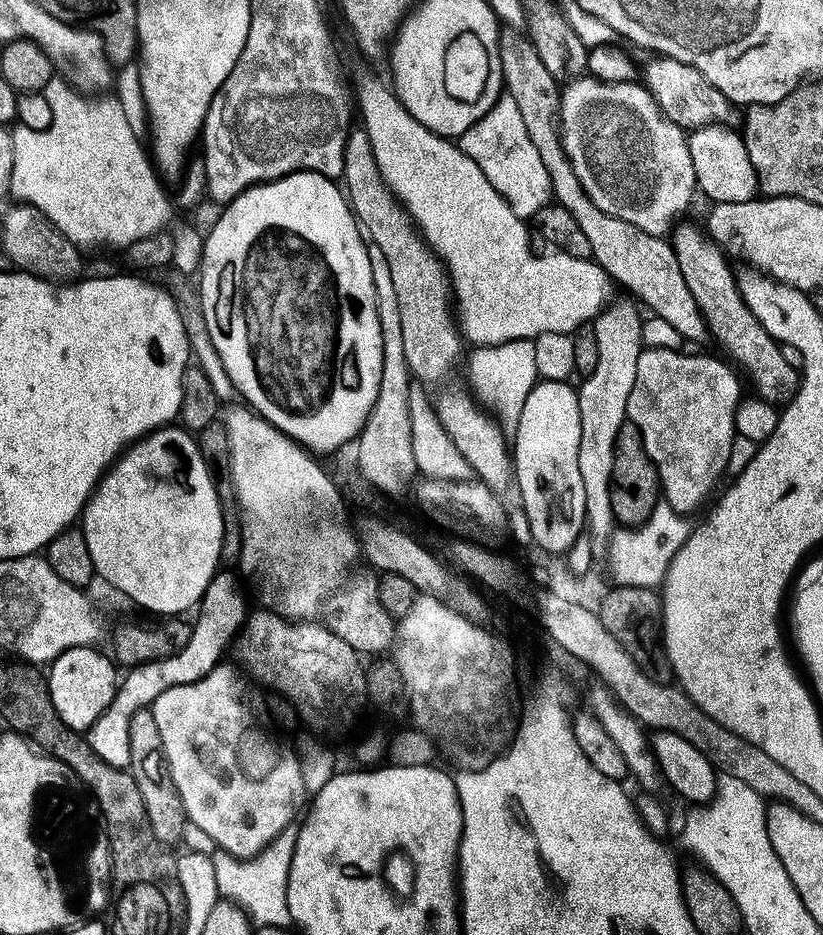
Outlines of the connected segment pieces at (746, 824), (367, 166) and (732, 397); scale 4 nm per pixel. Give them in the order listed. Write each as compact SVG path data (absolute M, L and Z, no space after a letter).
M721 775L716 781L716 795L706 806L691 809L688 821L684 824L684 844L697 856L699 863L720 880L722 886L737 900L796 900L798 890L794 890L794 882L790 882L790 874L786 874L786 866L778 862L778 854L774 854L774 846L770 846L770 834L766 830L766 801L746 782L733 776Z
M363 130L348 133L342 184L346 189L346 199L367 239L380 247L386 257L398 297L408 369L419 383L421 380L424 384L436 384L446 379L455 370L456 363L462 360L462 333L454 319L454 297L448 270L443 260L428 247L404 205L388 189L372 153L368 133Z
M652 346L645 347L641 352L634 390L630 390L630 402L626 402L628 420L638 426L646 454L658 470L662 500L676 512L689 514L694 511L711 494L720 475L728 472L732 442L737 437L735 412L741 401L740 384L735 374L712 356L691 356L688 352Z

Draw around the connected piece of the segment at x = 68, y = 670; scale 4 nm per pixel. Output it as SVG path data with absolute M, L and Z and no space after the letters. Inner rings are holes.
M89 646L87 648L66 650L60 656L57 656L55 660L51 661L50 667L46 672L48 697L52 700L52 705L58 714L58 718L62 718L62 722L66 722L66 726L72 731L81 734L87 733L95 720L110 706L118 685L118 674L116 676L117 665L105 653L104 657L98 649L99 647Z

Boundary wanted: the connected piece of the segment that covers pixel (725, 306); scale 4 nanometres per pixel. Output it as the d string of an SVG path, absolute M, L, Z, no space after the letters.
M686 222L677 223L670 234L670 243L678 259L679 270L690 294L707 322L709 335L719 346L740 366L742 366L758 393L759 399L764 399L775 406L782 406L793 399L799 388L800 372L787 362L784 351L772 336L766 334L765 328L750 313L741 298L736 284L736 276L731 272L727 257L719 245L713 243L708 234L700 227Z

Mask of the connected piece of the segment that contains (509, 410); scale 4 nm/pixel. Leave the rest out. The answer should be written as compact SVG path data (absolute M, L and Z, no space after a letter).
M534 339L476 346L471 351L472 353L469 356L467 353L466 356L467 387L485 409L494 413L495 419L505 433L515 433L518 422L522 418L522 406L526 406L526 394L530 394L532 387L538 383L536 374L538 366L534 363Z

